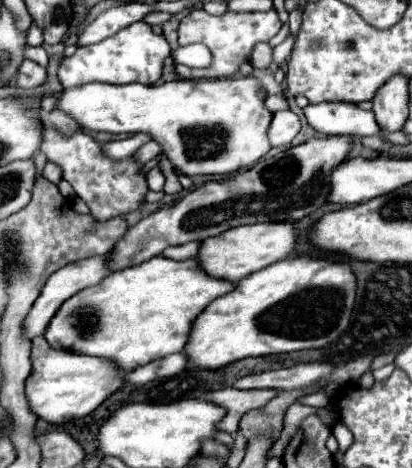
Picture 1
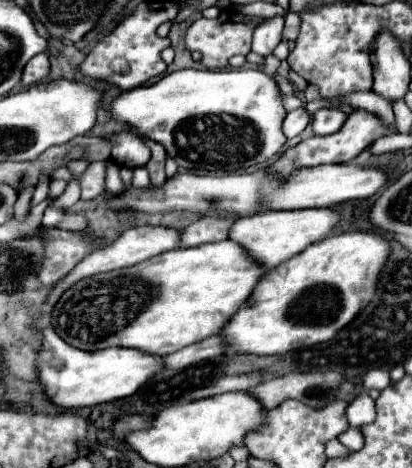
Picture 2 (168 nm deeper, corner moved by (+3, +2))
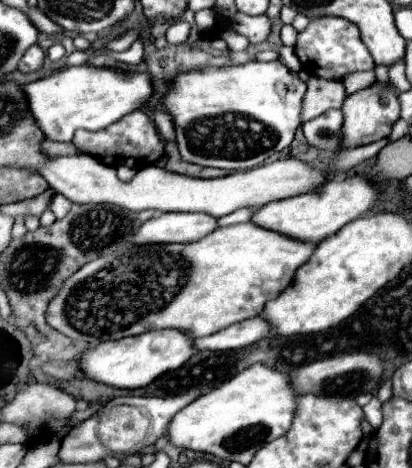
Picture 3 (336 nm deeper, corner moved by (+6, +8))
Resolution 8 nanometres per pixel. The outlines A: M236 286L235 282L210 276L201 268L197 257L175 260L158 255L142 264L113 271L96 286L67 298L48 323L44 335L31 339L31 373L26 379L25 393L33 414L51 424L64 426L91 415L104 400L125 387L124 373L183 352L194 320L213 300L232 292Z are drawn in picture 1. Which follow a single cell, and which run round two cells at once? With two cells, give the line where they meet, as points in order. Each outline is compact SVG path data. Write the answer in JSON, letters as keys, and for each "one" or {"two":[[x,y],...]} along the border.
{"A":{"two":[[43,335],[53,347],[111,359],[124,372]]}}

